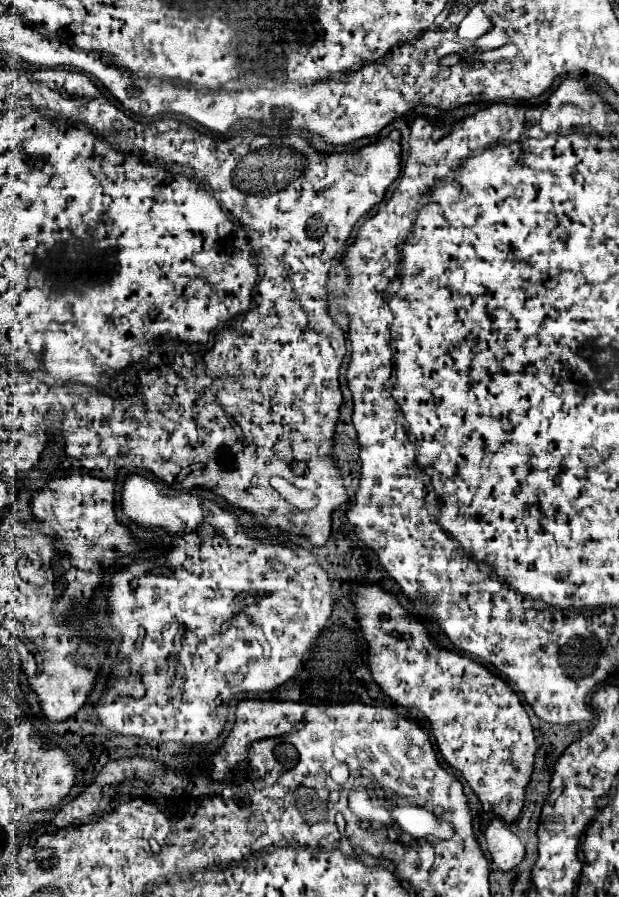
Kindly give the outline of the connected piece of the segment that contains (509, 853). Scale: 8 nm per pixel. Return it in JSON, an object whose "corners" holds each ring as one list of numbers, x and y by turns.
{"corners":[[500,819,490,821,486,827,486,845,494,867,504,873,512,871,524,857,522,841]]}

